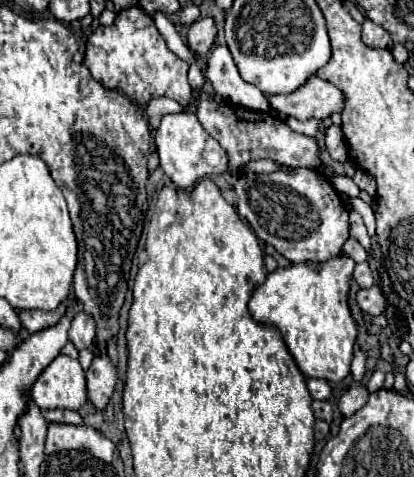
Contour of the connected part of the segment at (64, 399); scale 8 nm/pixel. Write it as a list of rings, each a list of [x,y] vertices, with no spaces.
[[[58,355],[34,381],[32,399],[40,409],[74,409],[86,403],[86,377],[78,359]]]

